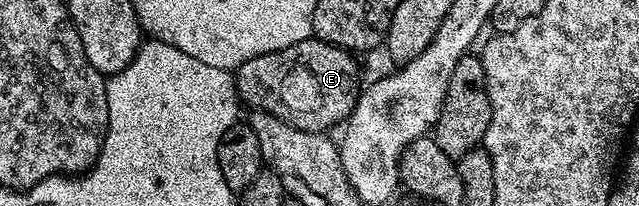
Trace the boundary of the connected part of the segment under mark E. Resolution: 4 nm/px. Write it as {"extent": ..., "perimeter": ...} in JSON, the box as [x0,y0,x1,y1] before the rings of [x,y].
{"extent":[236,36,360,134],"perimeter":[[[313,36],[283,50],[261,54],[236,71],[239,99],[309,134],[330,132],[337,122],[345,123],[358,102],[360,85],[354,58],[351,51]]]}

